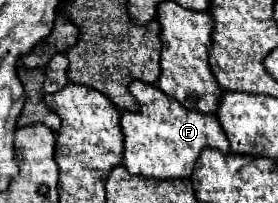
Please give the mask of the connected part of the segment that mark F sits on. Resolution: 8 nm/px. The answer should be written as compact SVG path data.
M132 81L130 93L138 101L138 111L122 111L122 133L124 133L124 157L122 163L132 175L158 177L158 179L176 179L190 177L194 163L204 147L220 149L222 153L230 151L228 139L212 113L200 113L182 107L176 99L166 97L158 87Z

